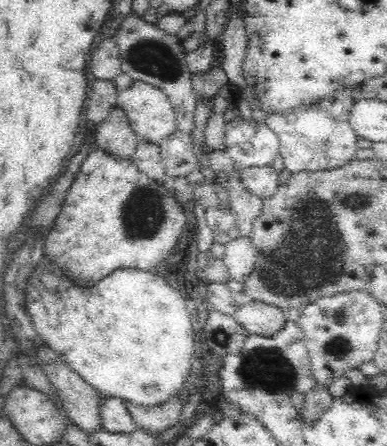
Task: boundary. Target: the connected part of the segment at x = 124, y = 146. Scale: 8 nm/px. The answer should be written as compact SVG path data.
M111 109L110 114L96 125L95 149L102 149L115 159L129 160L142 140L133 134L125 114Z

